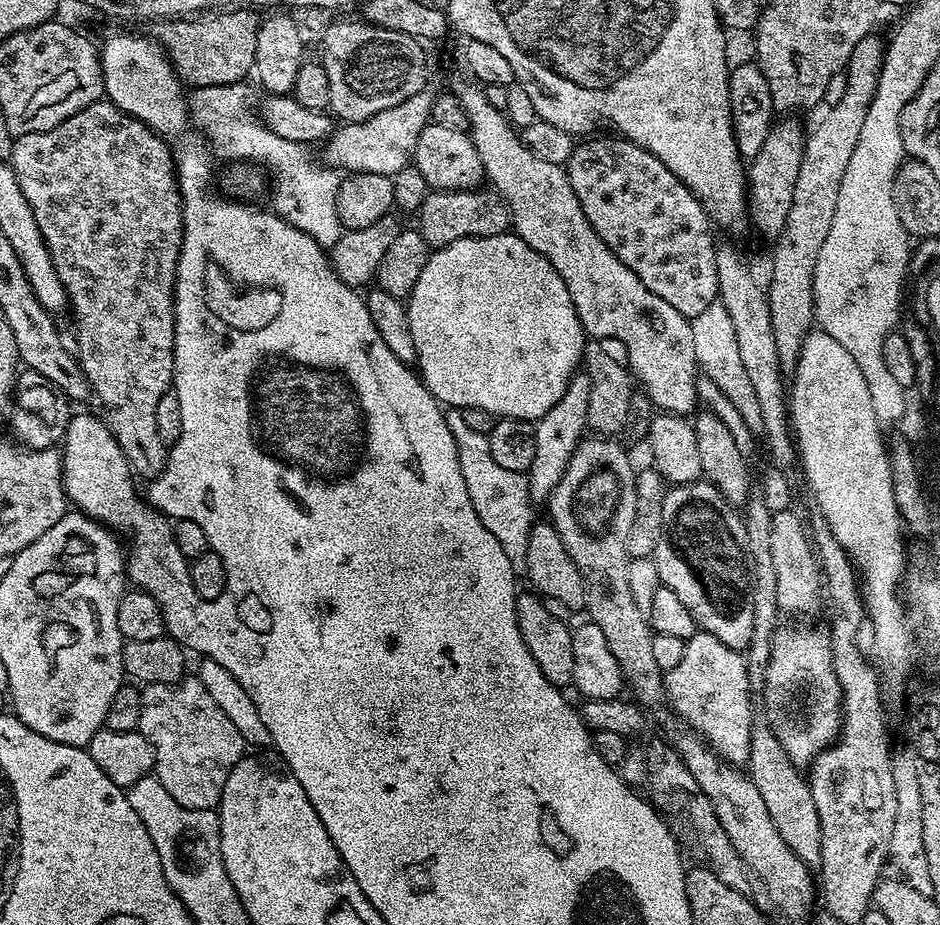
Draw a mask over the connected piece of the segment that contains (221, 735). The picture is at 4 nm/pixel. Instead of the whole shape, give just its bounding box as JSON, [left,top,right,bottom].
[138,678,246,809]

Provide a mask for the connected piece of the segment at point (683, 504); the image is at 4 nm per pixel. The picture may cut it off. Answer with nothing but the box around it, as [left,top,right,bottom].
[654,478,754,649]

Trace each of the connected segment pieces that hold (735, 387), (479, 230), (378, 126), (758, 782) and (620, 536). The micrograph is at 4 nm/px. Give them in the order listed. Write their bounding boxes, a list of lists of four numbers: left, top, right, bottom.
[[691,302,762,434],[418,190,509,249],[323,90,433,177],[746,722,822,868],[546,438,664,705]]

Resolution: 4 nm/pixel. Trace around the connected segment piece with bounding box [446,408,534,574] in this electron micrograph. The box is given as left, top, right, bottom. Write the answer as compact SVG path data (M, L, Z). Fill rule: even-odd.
M448 408L446 415L456 439L458 462L462 466L462 482L466 482L466 494L470 494L474 514L478 514L478 518L482 518L482 526L486 526L486 530L490 530L490 534L498 538L502 550L506 550L506 558L510 558L512 569L518 574L527 573L526 542L530 542L530 530L534 523L534 502L528 493L527 475L498 466L498 462L494 462L494 454L490 454L487 435L470 430L461 409Z

